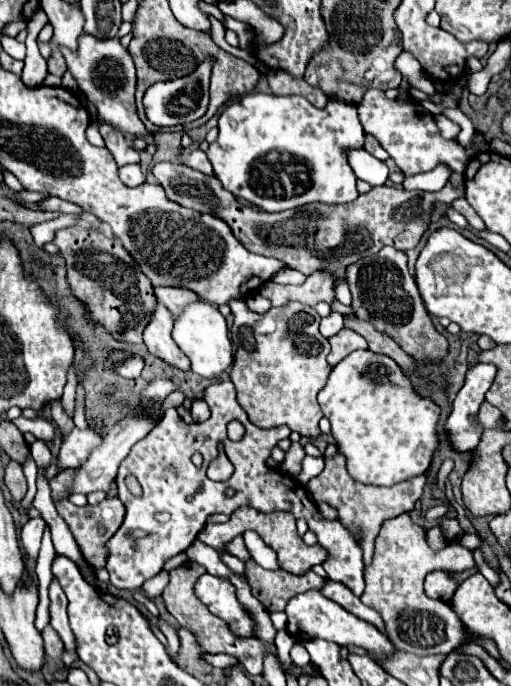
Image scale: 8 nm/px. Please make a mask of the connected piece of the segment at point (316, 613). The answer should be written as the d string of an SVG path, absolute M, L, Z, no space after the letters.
M303 592L303 596L295 596L289 600L287 608L287 632L295 638L295 640L305 640L309 638L323 638L323 640L331 640L339 646L361 646L365 648L373 660L385 658L385 656L393 656L395 648L393 644L387 640L387 636L383 632L379 632L379 628L375 628L373 624L367 624L365 620L349 614L347 610L343 610L337 602L327 600L323 594L319 592Z

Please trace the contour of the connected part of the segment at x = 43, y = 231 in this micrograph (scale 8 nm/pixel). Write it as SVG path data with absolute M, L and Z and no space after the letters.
M61 214L59 218L51 220L51 222L41 222L41 224L33 224L31 226L31 236L35 238L35 242L39 244L39 248L43 248L45 242L53 242L53 236L57 230L75 224L77 214Z

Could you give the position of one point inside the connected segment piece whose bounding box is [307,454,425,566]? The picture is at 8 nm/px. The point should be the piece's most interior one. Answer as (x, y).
(362, 509)

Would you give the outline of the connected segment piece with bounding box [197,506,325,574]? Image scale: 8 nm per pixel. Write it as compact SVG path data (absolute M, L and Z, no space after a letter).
M243 506L243 508L239 508L239 510L235 510L235 512L231 514L229 522L225 522L225 524L207 524L207 526L199 532L197 538L199 538L201 542L213 546L213 548L219 552L221 560L223 560L225 564L229 564L229 552L225 550L225 546L227 546L235 536L243 534L247 528L253 528L253 530L263 538L263 542L265 542L267 546L271 546L271 548L277 552L279 566L281 566L283 570L287 570L287 572L305 574L311 566L321 564L321 562L325 560L325 550L319 548L319 544L315 544L315 546L303 544L303 540L301 540L299 534L297 534L297 528L295 528L295 518L293 518L291 514L287 514L287 512L261 514L261 512L255 510L255 508Z

